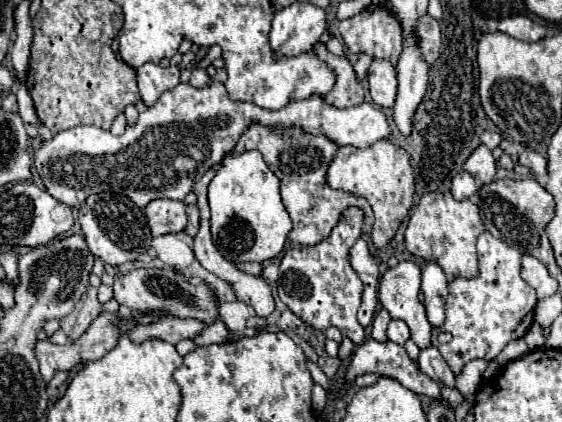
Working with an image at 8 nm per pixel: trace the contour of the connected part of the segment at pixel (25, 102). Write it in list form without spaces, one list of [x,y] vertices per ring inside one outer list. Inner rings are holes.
[[[20,86],[16,96],[18,96],[18,108],[20,108],[20,116],[22,116],[22,120],[24,120],[24,122],[28,122],[28,124],[38,126],[38,124],[40,124],[40,118],[38,118],[38,116],[36,116],[36,112],[34,112],[32,98],[30,98],[30,94],[28,94],[26,86]]]

